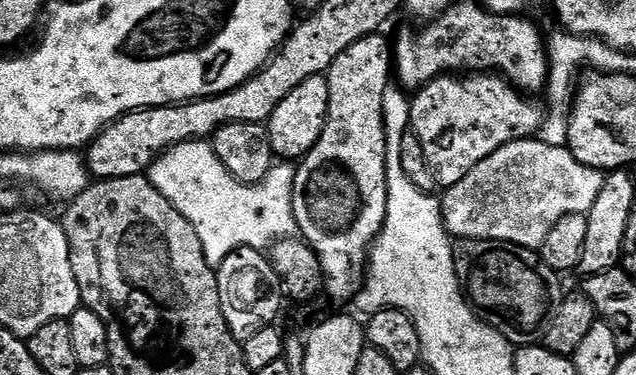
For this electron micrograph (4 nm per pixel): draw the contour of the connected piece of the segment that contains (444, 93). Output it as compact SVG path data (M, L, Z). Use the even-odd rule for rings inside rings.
M442 74L436 80L426 84L424 88L416 93L417 96L411 100L409 104L409 123L411 125L412 135L419 138L419 142L423 146L423 154L429 163L429 169L437 176L437 183L441 186L448 186L459 182L465 175L475 166L479 166L479 162L483 162L483 158L487 158L491 154L495 154L495 150L499 150L503 146L507 146L516 140L527 140L536 137L541 131L541 124L545 121L546 109L536 104L536 99L530 98L526 93L516 89L509 83L508 79L501 74Z

